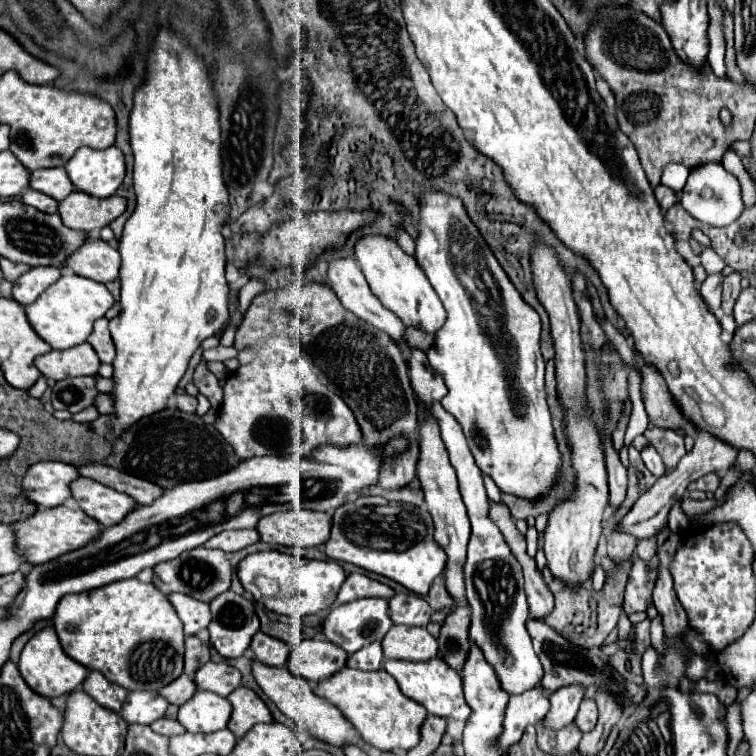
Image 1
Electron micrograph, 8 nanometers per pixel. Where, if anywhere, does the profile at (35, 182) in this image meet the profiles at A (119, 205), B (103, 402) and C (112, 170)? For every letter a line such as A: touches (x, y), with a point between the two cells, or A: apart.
A: touches (66, 196)
B: apart
C: touches (68, 178)

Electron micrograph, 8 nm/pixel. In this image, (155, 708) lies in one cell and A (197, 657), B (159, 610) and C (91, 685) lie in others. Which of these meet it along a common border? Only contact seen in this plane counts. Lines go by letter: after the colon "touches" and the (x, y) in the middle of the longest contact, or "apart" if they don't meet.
A: apart
B: touches (143, 689)
C: touches (123, 701)

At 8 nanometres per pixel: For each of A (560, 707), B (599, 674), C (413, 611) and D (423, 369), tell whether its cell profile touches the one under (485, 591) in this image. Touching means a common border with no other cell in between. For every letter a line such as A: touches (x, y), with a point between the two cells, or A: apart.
A: apart
B: touches (534, 650)
C: apart
D: touches (428, 401)

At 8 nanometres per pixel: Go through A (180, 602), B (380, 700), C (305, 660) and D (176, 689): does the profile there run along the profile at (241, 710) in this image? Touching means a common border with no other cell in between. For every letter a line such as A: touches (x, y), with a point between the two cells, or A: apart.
A: apart
B: apart
C: apart
D: apart

